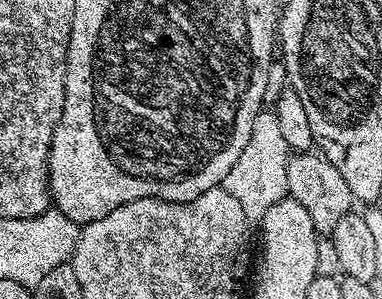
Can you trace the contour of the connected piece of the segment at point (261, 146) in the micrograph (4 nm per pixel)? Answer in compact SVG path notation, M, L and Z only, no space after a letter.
M260 110L254 117L254 129L250 129L250 141L246 141L246 149L242 149L238 161L234 161L234 169L226 173L222 184L230 197L235 197L238 205L242 205L249 221L259 221L270 205L278 205L278 201L288 195L286 165L289 158L290 149L282 138L275 110Z

